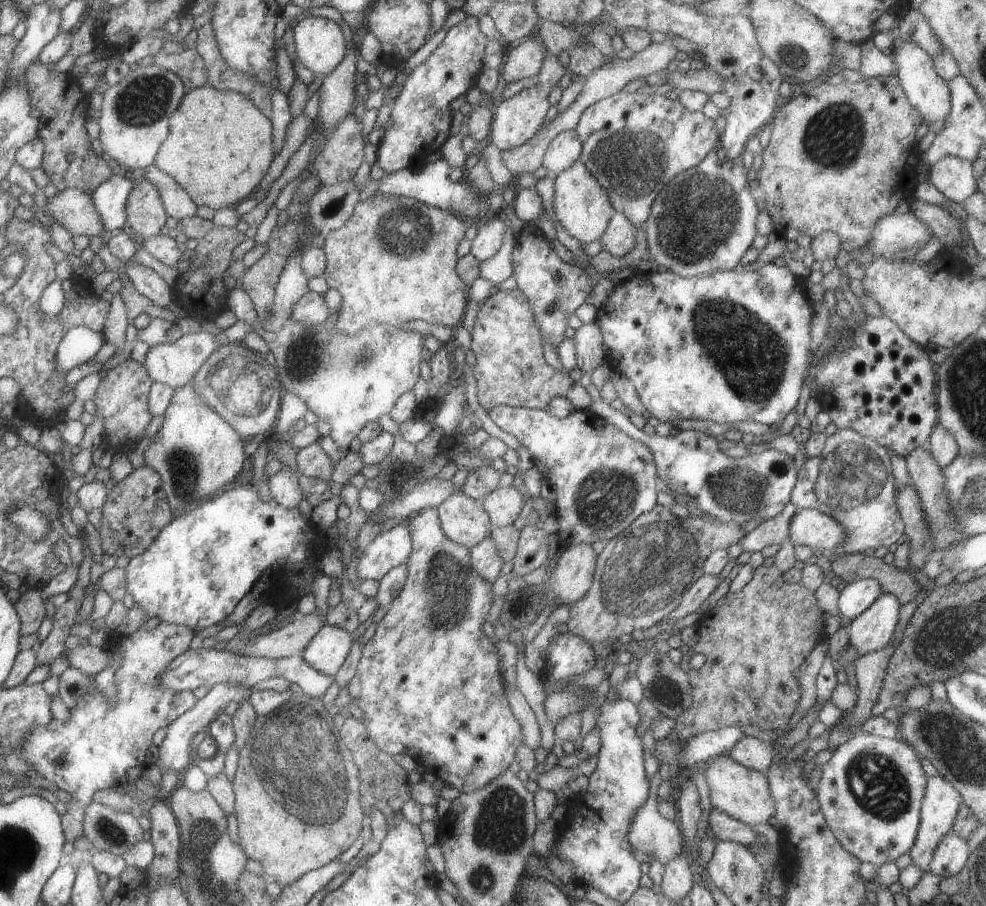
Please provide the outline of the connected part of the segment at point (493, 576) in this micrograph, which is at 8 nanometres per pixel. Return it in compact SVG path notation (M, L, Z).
M487 535L481 542L468 549L468 555L471 570L485 582L488 582L489 585L492 585L500 576L499 570L502 560L499 558L490 535Z

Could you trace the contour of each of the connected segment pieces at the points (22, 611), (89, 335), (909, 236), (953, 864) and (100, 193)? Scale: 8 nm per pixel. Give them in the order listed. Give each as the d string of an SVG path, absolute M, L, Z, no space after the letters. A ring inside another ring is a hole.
M29 588L26 592L21 593L13 604L15 612L21 620L21 634L23 636L33 634L39 628L45 616L43 603L41 592L38 589Z
M80 326L70 328L59 341L54 374L66 375L74 366L93 359L103 344L105 340L101 333Z
M909 211L902 214L894 212L893 214L886 214L878 218L873 223L872 235L865 245L868 246L869 252L874 255L890 257L895 254L895 252L905 250L905 248L917 248L919 245L925 248L931 236L925 223L921 222L913 213Z
M950 830L937 843L928 870L939 880L957 875L961 868L966 866L968 856L967 842Z
M127 172L111 175L90 194L93 208L103 225L103 235L116 233L125 224L125 201L135 179L136 174Z

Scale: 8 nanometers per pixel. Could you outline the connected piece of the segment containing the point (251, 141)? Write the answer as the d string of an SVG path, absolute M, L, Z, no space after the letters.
M207 86L189 89L169 117L168 129L154 165L168 174L197 206L205 205L214 211L235 206L252 196L274 158L270 120L244 94L235 91L218 91Z

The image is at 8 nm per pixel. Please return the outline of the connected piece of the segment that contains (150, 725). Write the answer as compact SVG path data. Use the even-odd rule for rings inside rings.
M159 623L151 630L141 626L128 635L111 635L111 640L105 646L105 652L108 656L107 666L110 667L115 662L115 657L119 660L119 666L115 668L114 672L115 704L109 705L107 698L95 685L92 691L85 693L75 706L68 709L69 717L64 723L53 718L45 726L33 725L20 744L20 758L24 759L33 771L36 771L34 775L42 776L45 780L52 782L57 789L64 790L71 796L71 804L65 806L65 813L61 815L61 826L64 827L65 840L71 843L84 836L82 820L86 807L92 802L92 794L101 789L113 788L117 784L126 784L129 768L138 767L143 770L148 764L145 751L151 744L153 733L159 728L165 728L180 714L193 708L196 701L192 691L177 692L161 685L159 680L160 674L166 669L169 661L189 649L193 630L188 626Z

